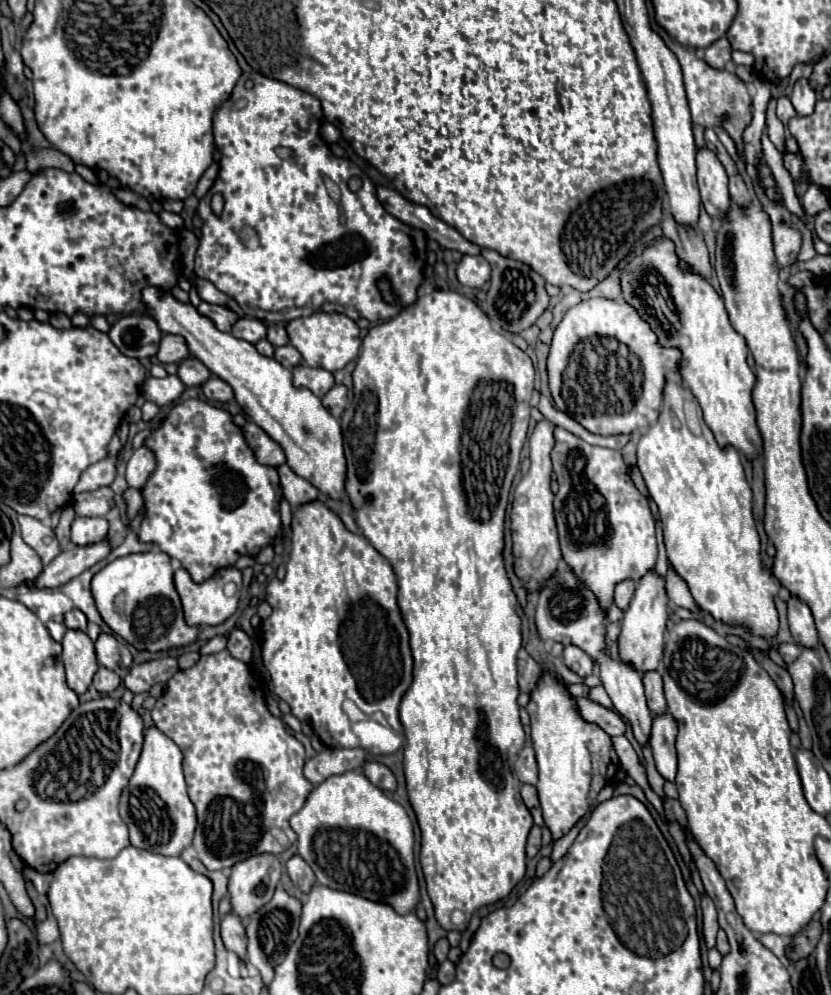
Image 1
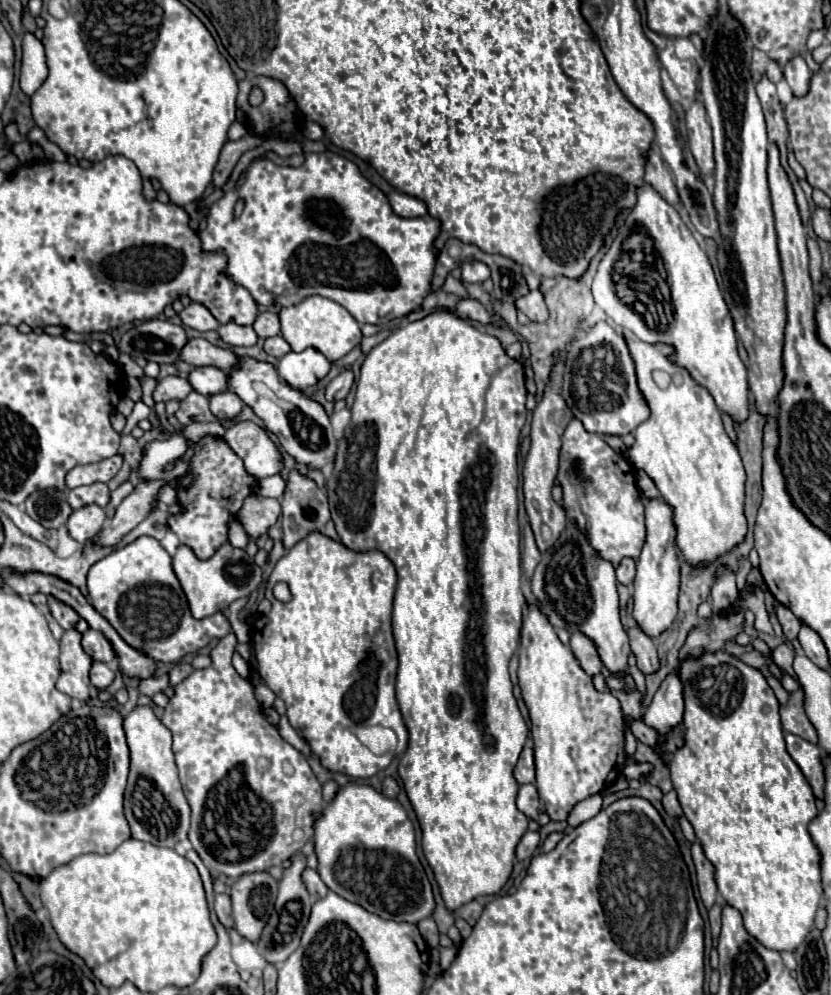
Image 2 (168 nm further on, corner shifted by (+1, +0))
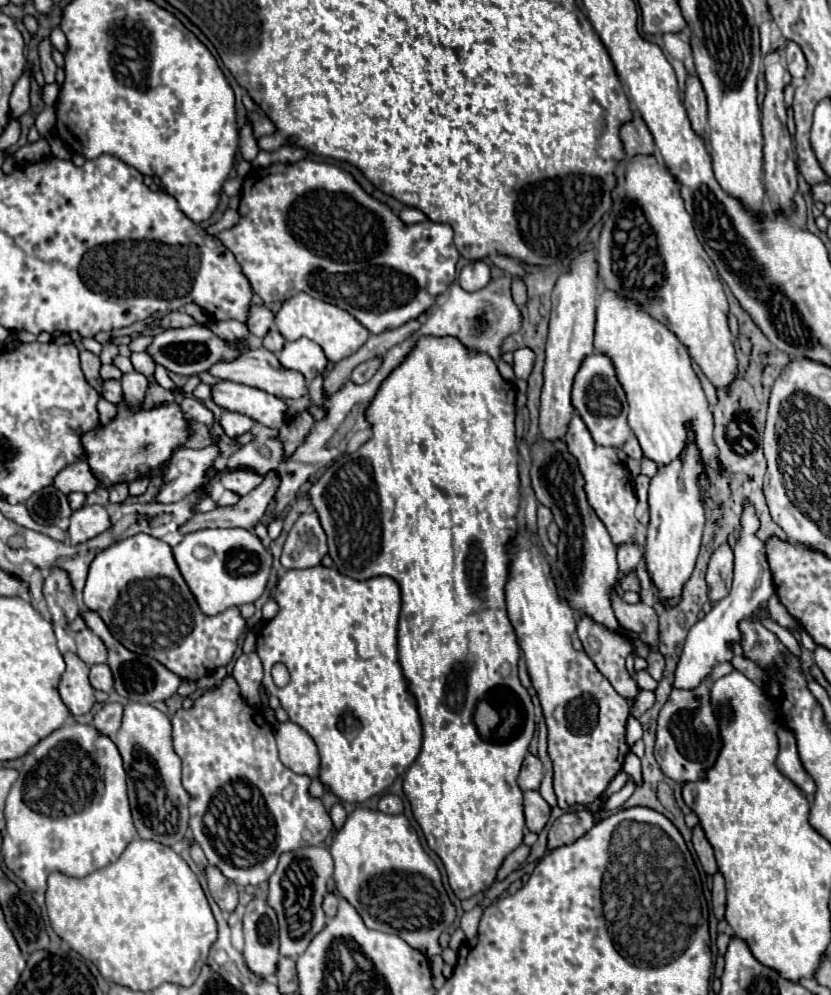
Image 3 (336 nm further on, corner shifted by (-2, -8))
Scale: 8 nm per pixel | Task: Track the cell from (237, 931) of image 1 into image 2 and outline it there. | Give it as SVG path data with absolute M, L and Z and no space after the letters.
M216 894L216 900L214 900L214 910L216 910L216 916L218 920L230 928L234 924L232 920L232 904L230 904L230 894Z

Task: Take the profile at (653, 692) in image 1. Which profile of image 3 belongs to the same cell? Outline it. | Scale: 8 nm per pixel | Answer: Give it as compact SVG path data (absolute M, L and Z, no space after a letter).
M613 590L613 608L619 620L619 626L635 632L643 644L651 648L651 652L659 650L659 632L657 632L657 614L651 606L639 602L635 606L623 602Z

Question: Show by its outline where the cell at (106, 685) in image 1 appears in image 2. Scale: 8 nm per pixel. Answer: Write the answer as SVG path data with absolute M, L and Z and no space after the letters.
M94 662L92 664L92 670L90 670L90 682L100 688L100 690L106 690L114 680L114 670L108 668L104 662Z

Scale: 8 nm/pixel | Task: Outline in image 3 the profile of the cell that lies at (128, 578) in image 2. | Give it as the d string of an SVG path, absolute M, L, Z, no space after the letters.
M135 534L101 550L89 568L89 578L83 590L83 598L85 606L89 610L99 612L111 634L127 650L151 656L159 660L165 668L175 672L179 678L193 682L205 674L211 674L215 668L225 666L233 658L241 634L249 630L247 622L239 614L239 608L227 608L217 616L203 616L175 564L171 548L163 540L157 540L149 534Z

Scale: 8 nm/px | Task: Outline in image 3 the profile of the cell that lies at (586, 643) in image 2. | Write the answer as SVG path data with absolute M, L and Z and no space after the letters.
M579 620L577 634L587 656L595 662L595 668L611 682L611 686L621 696L635 698L639 692L637 682L631 680L625 670L625 658L631 652L627 638L619 632L601 628L601 624L593 624L593 620Z

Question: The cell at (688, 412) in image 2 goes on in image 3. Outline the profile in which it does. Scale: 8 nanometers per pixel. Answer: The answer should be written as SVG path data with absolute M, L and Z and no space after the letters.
M605 290L599 294L597 324L595 324L595 348L599 352L605 352L613 360L613 366L617 368L617 376L619 376L619 380L627 392L627 400L629 400L629 426L631 426L633 434L637 436L643 456L647 460L653 460L657 466L671 464L689 446L687 434L693 432L693 436L695 436L693 442L699 450L699 462L705 468L703 474L699 474L697 484L705 492L707 504L711 506L713 500L709 496L709 490L713 484L713 476L721 474L725 468L719 462L719 448L713 438L713 428L715 428L713 412L711 412L711 406L703 392L703 386L691 366L687 348L677 340L677 336L673 336L673 332L669 332L667 328L661 328L661 324L653 324L653 320L649 320L649 316L645 316L645 312L641 312L639 304L619 300L617 294L605 292Z

